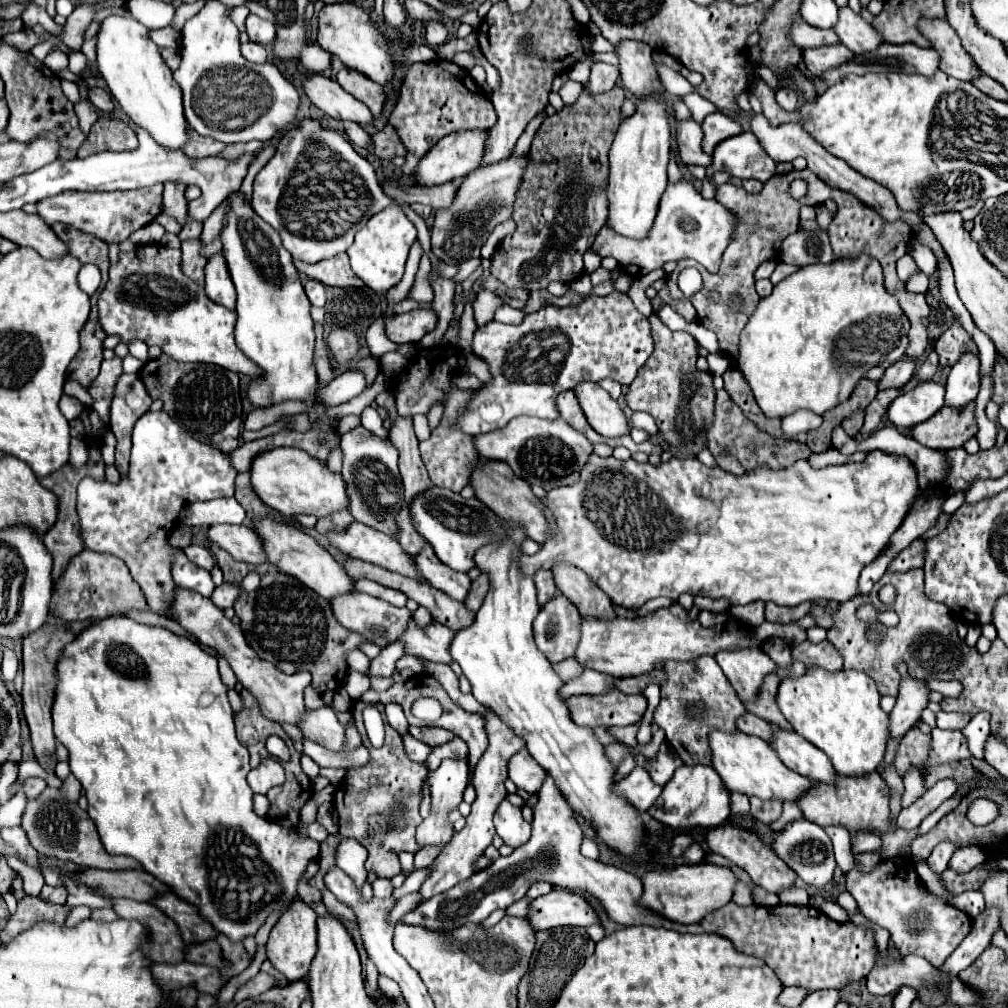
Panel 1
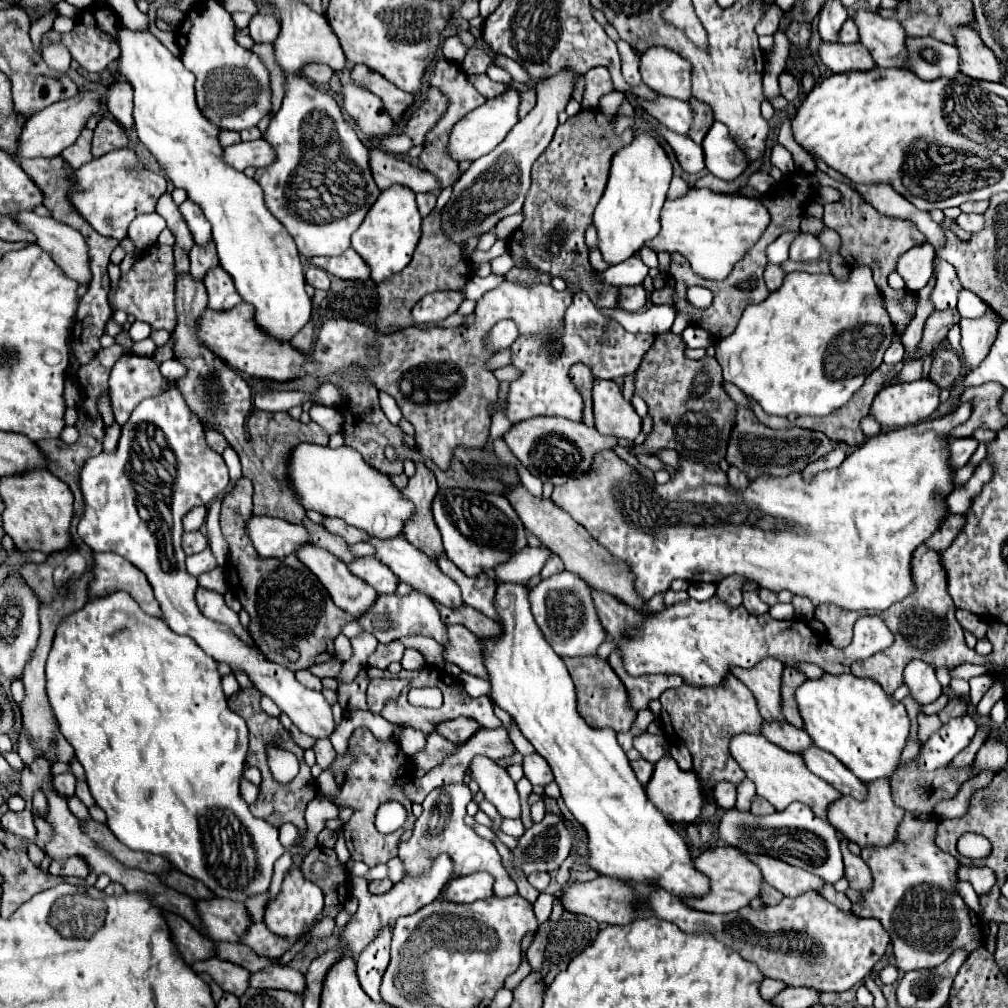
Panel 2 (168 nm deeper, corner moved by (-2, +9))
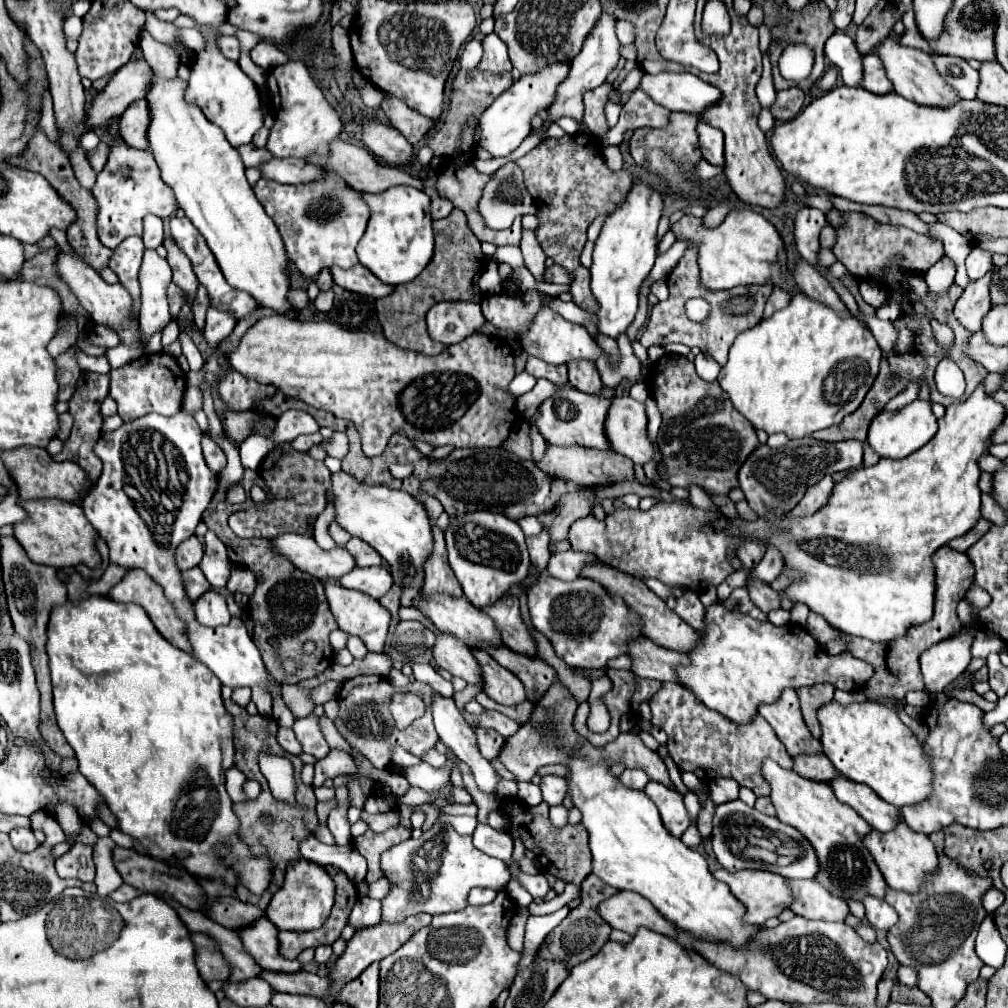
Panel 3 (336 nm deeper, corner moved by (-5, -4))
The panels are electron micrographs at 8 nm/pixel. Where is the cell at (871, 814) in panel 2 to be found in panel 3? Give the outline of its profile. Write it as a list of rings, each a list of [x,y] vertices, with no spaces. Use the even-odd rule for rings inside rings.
[[[900,822],[892,832],[872,830],[868,838],[864,838],[864,844],[874,856],[890,888],[896,888],[902,892],[918,892],[924,886],[926,878],[938,870],[938,854],[936,854],[934,844],[930,842],[926,834],[910,830],[906,822]]]

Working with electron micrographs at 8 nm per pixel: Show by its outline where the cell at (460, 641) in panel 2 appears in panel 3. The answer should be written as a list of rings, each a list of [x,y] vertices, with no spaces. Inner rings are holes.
[[[474,650],[476,660],[480,662],[482,668],[482,678],[484,678],[484,692],[504,704],[504,706],[516,706],[526,700],[526,690],[520,678],[516,678],[510,670],[500,666],[490,654],[484,650]]]

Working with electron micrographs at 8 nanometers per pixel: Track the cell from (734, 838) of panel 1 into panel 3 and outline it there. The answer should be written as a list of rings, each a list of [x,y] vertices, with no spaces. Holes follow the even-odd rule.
[[[792,880],[790,886],[796,896],[792,912],[798,916],[804,916],[808,920],[844,922],[850,914],[846,900],[832,896],[816,880]]]

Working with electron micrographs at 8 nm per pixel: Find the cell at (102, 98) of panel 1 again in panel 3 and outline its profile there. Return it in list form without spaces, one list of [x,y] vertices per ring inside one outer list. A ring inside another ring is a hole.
[[[136,100],[130,108],[120,116],[120,132],[122,138],[136,148],[148,148],[148,102]]]

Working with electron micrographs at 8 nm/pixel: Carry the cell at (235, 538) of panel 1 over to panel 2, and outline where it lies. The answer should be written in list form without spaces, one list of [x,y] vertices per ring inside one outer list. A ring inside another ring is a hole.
[[[251,515],[247,519],[245,531],[261,557],[291,555],[299,545],[309,541],[309,535],[303,525],[293,525],[273,517]]]

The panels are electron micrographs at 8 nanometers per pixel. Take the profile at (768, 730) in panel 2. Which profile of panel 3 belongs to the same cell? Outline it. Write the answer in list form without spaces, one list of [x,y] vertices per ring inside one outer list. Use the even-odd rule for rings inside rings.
[[[824,754],[794,758],[794,772],[798,772],[804,778],[816,780],[816,782],[832,782],[832,778],[840,776]]]

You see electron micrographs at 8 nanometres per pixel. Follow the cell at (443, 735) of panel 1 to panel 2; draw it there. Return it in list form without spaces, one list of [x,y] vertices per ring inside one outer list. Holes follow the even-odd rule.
[[[457,717],[453,721],[443,721],[441,725],[435,727],[435,731],[439,735],[443,735],[449,741],[453,741],[455,745],[457,743],[465,743],[477,729],[479,729],[477,721],[471,721],[467,717]]]

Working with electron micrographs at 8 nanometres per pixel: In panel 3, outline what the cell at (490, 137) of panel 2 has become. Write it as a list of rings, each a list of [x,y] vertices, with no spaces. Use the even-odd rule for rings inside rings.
[[[556,62],[556,66],[548,66],[548,70],[540,70],[540,74],[524,74],[508,90],[504,90],[480,118],[482,138],[478,140],[478,148],[488,150],[496,158],[514,152],[522,144],[522,140],[532,132],[532,118],[554,102],[556,88],[560,86],[560,82],[564,82],[568,70],[570,62]]]

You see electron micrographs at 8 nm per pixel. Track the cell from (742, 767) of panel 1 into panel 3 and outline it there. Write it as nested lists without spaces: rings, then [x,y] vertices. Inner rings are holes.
[[[764,760],[762,774],[772,788],[770,798],[776,808],[778,820],[794,826],[804,834],[804,838],[808,838],[808,842],[812,842],[812,848],[816,850],[820,862],[816,882],[830,890],[832,896],[844,900],[862,900],[866,896],[884,898],[888,884],[864,846],[864,836],[872,830],[870,824],[852,808],[842,804],[834,796],[832,786],[826,782],[802,778],[794,770],[784,770],[772,760]]]

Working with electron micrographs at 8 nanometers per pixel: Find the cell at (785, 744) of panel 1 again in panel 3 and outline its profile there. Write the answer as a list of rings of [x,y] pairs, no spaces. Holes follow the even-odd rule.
[[[844,776],[832,780],[830,784],[834,788],[836,798],[840,798],[840,802],[852,806],[874,830],[880,830],[880,832],[894,830],[896,824],[902,820],[900,808],[884,802],[868,786],[856,784]]]

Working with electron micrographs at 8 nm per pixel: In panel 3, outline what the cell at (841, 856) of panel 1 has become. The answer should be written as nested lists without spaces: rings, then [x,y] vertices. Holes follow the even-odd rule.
[[[868,896],[868,898],[864,898],[864,906],[866,906],[866,920],[874,930],[886,932],[898,922],[896,910],[890,904],[886,904],[884,900]]]

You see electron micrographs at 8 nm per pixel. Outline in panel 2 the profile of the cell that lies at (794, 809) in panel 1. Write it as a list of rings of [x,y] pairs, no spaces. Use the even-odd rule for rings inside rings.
[[[755,797],[755,801],[753,801],[753,805],[751,805],[751,813],[753,815],[757,815],[757,817],[761,817],[761,815],[769,815],[769,813],[773,813],[775,809],[773,809],[773,805],[769,805],[765,799],[761,799],[761,797]]]

